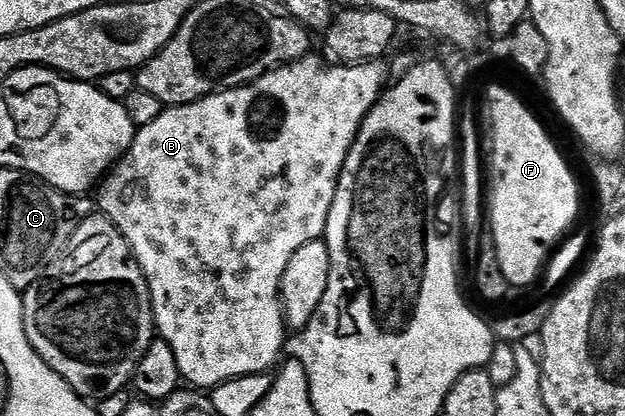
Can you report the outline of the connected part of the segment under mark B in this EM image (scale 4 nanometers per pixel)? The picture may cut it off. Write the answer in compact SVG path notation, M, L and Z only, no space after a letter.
M309 53L302 59L267 71L253 83L229 91L215 91L204 99L181 107L165 107L164 112L156 120L150 121L150 125L137 130L130 149L119 163L109 170L99 188L99 210L104 218L109 219L122 233L141 273L144 274L152 298L155 330L159 338L164 339L166 345L170 345L170 349L174 349L174 358L178 360L180 377L185 384L193 383L196 386L193 388L196 389L213 389L230 379L242 378L244 375L259 375L270 369L267 367L277 366L281 358L280 350L284 347L284 331L286 332L284 305L280 302L280 278L286 273L286 265L290 265L290 257L298 253L302 245L323 236L328 224L330 205L334 201L336 183L340 180L346 157L354 145L360 126L364 124L364 119L376 100L384 94L389 82L388 71L384 65L380 61L355 65L329 65L319 54Z

